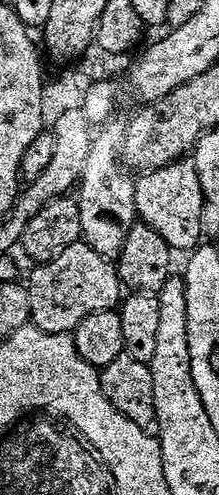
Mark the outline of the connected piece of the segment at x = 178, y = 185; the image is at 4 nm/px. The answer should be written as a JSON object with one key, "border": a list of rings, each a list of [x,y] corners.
{"border":[[[190,159],[174,160],[169,166],[142,173],[135,180],[135,214],[148,224],[173,250],[191,250],[200,243],[201,230],[201,182],[197,182],[197,170]]]}

